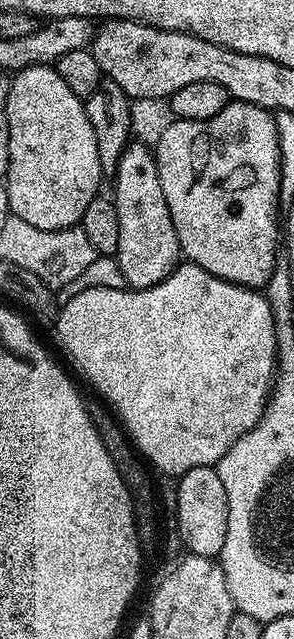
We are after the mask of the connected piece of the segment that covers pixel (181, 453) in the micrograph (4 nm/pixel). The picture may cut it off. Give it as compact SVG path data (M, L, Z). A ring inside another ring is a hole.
M192 263L178 264L173 274L163 283L146 289L88 289L79 291L79 295L68 298L57 310L57 341L61 349L73 360L73 365L97 388L96 396L119 418L128 440L135 446L136 452L150 466L154 465L161 473L182 475L193 467L216 466L229 448L247 431L251 431L265 414L275 385L275 374L278 372L277 340L273 312L264 292L249 289L246 285L236 285L224 281L221 277L203 271L203 267Z

